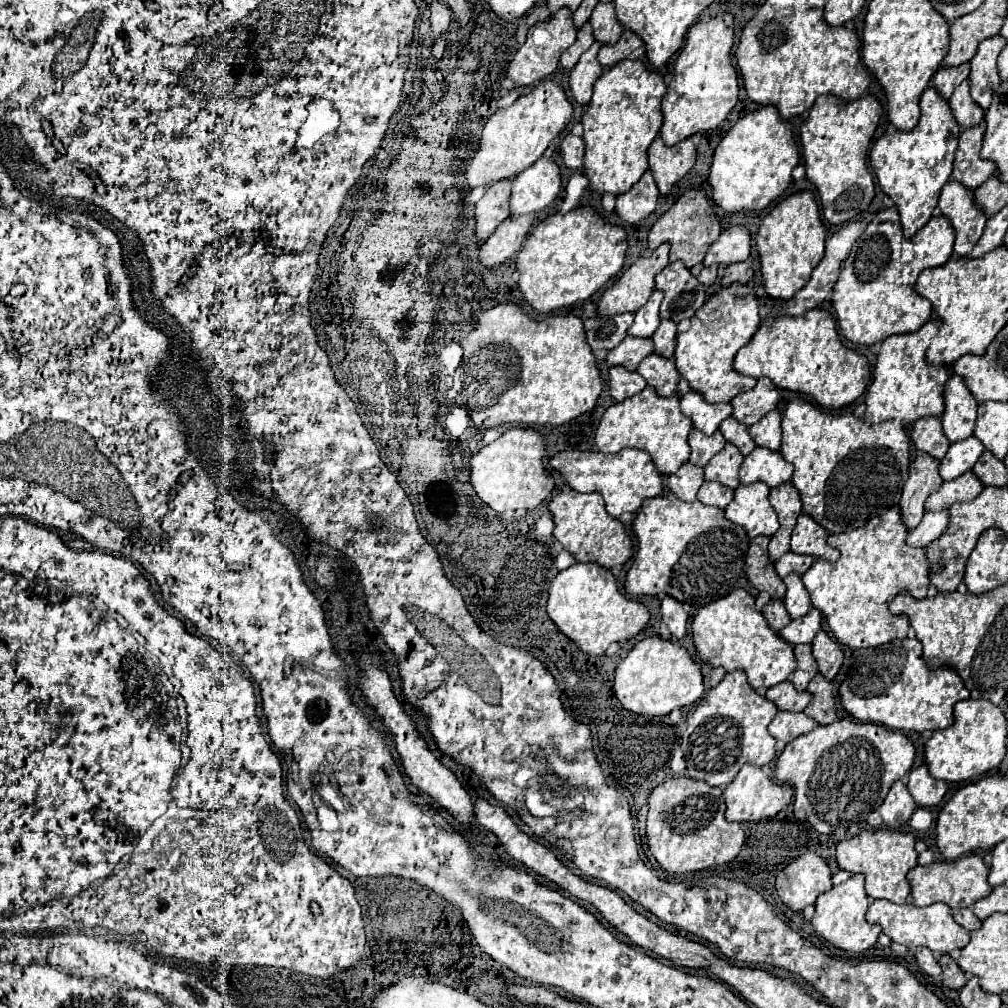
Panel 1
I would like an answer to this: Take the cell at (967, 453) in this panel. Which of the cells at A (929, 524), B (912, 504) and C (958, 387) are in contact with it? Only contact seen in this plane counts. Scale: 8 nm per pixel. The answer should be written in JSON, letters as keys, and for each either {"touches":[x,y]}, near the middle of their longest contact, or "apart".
{"A":"apart","B":{"touches":[939,471]},"C":{"touches":[963,439]}}

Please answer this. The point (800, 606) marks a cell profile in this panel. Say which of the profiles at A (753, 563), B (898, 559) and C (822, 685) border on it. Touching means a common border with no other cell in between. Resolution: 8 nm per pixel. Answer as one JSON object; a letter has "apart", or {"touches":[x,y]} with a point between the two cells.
{"A":{"touches":[785,588]},"B":{"touches":[807,591]},"C":"apart"}

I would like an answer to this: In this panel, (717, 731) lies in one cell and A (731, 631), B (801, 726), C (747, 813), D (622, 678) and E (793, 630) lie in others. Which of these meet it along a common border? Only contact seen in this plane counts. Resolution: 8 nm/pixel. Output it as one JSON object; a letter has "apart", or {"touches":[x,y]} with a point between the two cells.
{"A":{"touches":[747,679]},"B":{"touches":[769,724]},"C":{"touches":[739,771]},"D":{"touches":[696,701]},"E":"apart"}

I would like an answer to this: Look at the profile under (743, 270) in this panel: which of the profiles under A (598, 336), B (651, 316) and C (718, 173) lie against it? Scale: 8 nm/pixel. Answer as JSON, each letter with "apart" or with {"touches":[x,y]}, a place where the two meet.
{"A":"apart","B":"apart","C":"apart"}

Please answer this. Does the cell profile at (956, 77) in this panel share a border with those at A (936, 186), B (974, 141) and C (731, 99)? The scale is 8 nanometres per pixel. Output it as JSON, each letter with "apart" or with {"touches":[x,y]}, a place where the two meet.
{"A":{"touches":[939,92]},"B":"apart","C":"apart"}

